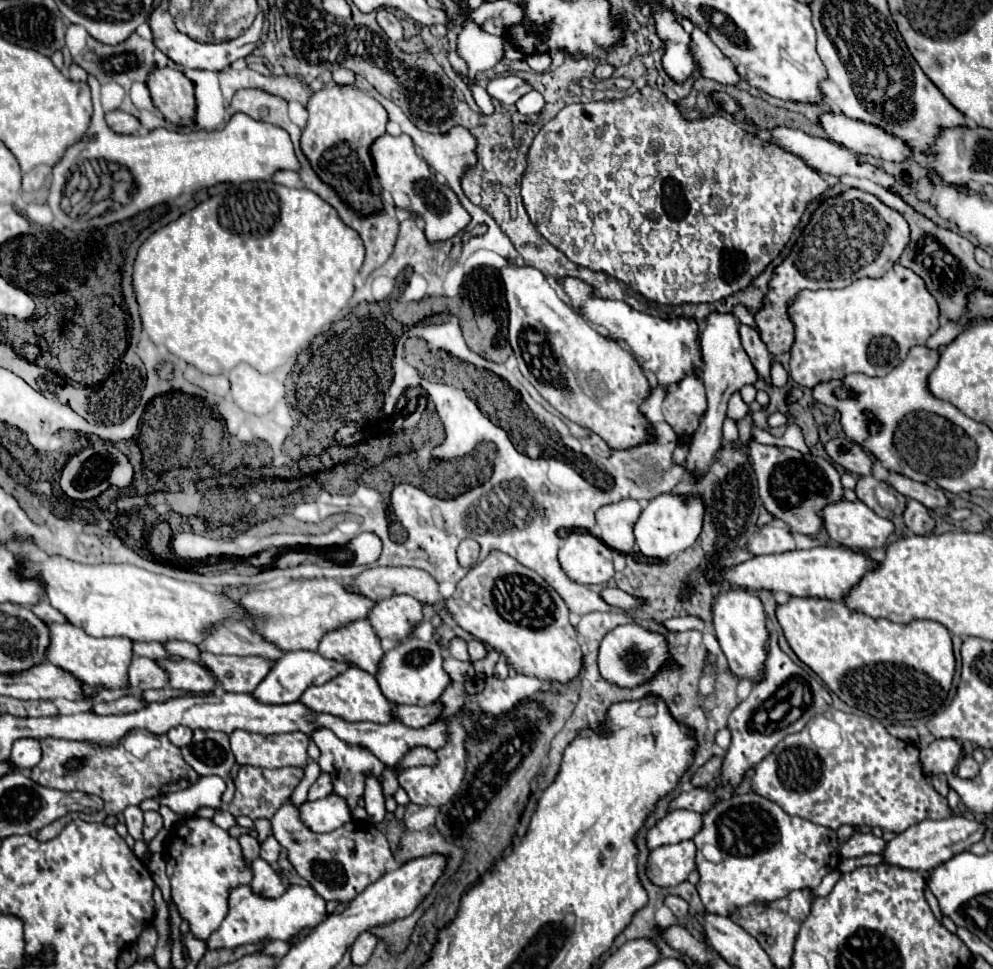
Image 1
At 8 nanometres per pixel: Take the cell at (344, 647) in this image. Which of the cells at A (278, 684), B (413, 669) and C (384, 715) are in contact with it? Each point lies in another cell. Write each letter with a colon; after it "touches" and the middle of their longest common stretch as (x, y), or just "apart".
A: touches (332, 659)
B: touches (381, 661)
C: touches (362, 669)

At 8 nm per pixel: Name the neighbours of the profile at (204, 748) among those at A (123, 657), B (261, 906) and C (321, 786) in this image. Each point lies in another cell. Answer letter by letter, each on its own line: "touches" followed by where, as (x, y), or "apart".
A: apart
B: apart
C: apart

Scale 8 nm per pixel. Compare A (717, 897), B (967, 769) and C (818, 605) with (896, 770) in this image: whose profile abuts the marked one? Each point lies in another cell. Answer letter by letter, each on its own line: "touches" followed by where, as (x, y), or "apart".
A: touches (791, 814)
B: apart
C: touches (877, 718)

